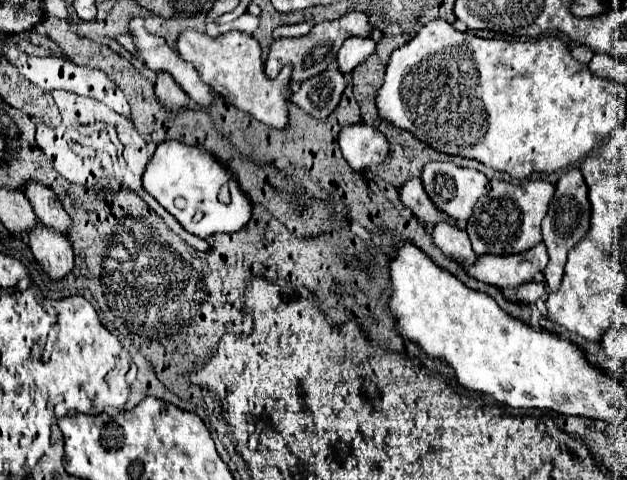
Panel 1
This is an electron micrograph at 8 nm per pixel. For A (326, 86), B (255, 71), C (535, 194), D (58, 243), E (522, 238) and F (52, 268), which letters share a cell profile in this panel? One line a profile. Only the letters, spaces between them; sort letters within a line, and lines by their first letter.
A
B
C E
D F

